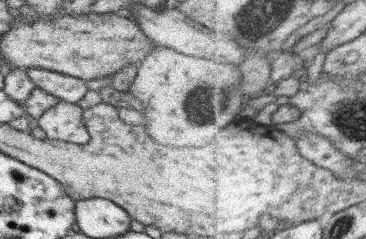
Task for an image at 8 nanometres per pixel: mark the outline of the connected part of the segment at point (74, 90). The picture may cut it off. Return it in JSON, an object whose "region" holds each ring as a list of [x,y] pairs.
{"region":[[[29,67],[25,70],[35,86],[59,100],[77,103],[88,91],[87,81],[84,79],[41,68]]]}

